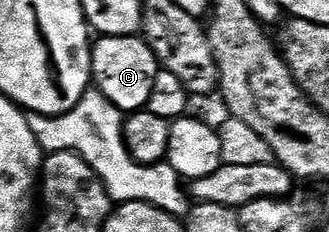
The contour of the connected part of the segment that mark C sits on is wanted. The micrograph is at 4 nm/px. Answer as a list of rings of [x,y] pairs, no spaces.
[[[141,35],[104,36],[95,39],[90,54],[90,74],[97,91],[112,102],[118,111],[131,114],[143,111],[156,83],[156,74],[160,65],[156,54],[151,50]]]

